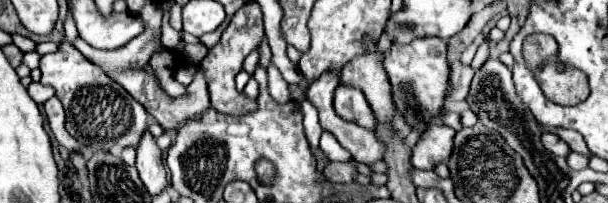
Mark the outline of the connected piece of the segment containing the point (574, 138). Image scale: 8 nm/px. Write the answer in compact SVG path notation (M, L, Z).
M554 128L554 134L558 134L564 142L568 142L570 144L570 148L574 150L574 152L578 152L578 154L584 154L586 158L590 158L592 156L592 152L586 148L586 142L582 140L582 136L578 134L578 132L574 132L574 130L562 130L562 128Z

